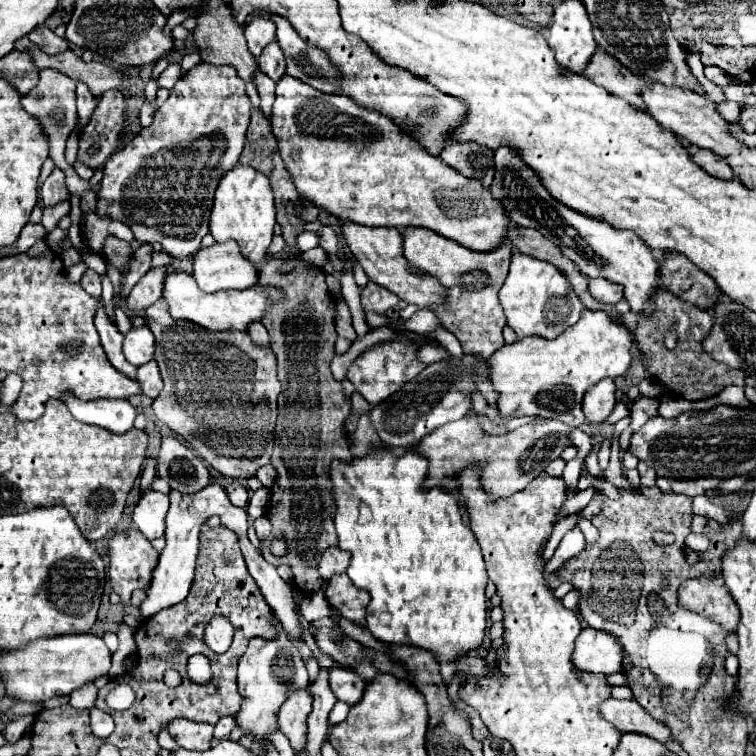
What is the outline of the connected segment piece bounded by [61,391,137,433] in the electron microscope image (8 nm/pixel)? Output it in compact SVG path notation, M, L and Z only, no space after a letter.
M69 391L61 393L61 401L77 421L89 425L103 425L113 433L129 431L137 417L133 405L127 399L100 398L81 401Z

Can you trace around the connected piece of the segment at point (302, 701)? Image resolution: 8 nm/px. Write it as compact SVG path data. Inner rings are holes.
M289 689L287 701L277 711L277 725L291 741L295 753L305 749L307 715L311 713L313 697L307 689Z

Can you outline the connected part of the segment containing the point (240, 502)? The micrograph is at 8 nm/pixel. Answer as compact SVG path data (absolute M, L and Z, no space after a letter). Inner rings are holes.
M233 481L231 485L225 487L225 491L227 491L227 495L229 495L229 499L231 499L233 505L237 505L237 507L245 507L247 505L249 495L247 495L247 489L241 483Z

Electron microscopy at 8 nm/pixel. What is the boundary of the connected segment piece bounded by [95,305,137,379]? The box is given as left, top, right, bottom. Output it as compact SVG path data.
M103 305L97 307L97 313L95 313L95 327L99 331L99 337L101 337L101 345L111 361L111 365L115 369L119 369L121 373L125 373L127 377L137 377L137 367L129 365L121 353L121 341L123 341L123 333L113 325L111 317L105 313Z

